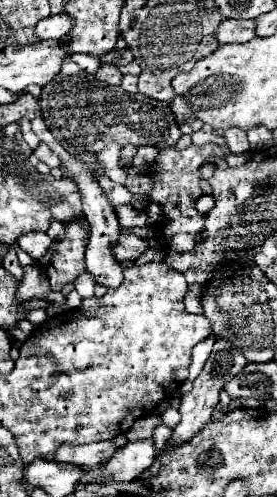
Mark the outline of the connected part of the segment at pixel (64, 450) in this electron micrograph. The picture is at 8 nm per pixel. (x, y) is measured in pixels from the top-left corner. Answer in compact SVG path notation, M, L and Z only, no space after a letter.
M99 441L99 443L89 443L89 445L73 445L73 443L63 443L55 449L53 459L55 461L65 461L65 463L75 463L81 467L93 467L99 465L103 459L109 459L117 447L113 441Z

